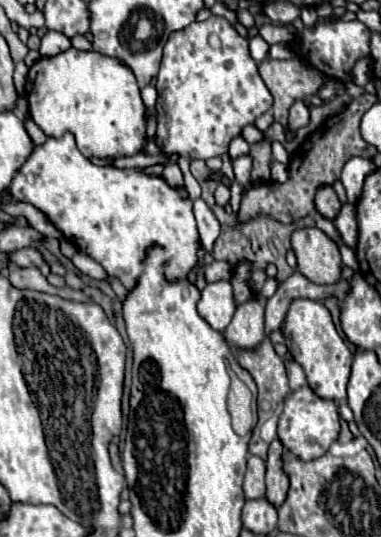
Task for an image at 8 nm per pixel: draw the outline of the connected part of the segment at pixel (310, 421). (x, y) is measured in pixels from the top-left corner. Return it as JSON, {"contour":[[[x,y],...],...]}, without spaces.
{"contour":[[[303,385],[285,397],[285,405],[279,415],[279,441],[287,451],[291,451],[301,461],[311,461],[315,457],[321,457],[337,437],[339,413],[333,401],[317,397],[309,385]]]}

